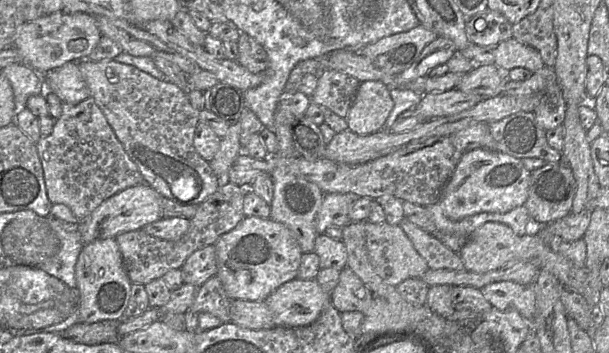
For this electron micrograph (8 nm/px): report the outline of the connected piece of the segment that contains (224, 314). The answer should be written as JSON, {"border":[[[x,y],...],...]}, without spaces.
{"border":[[[215,275],[205,281],[189,310],[209,312],[218,317],[223,323],[231,322],[230,306],[234,299],[227,295],[221,280]]]}

